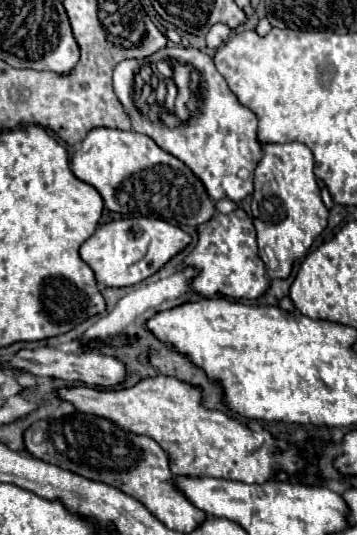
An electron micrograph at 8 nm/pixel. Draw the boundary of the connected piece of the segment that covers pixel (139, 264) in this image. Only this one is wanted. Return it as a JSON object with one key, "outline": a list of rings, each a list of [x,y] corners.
{"outline":[[[122,218],[98,226],[98,230],[82,244],[80,256],[94,270],[96,280],[104,286],[132,286],[156,274],[168,260],[182,252],[192,238],[178,226],[158,218]]]}

